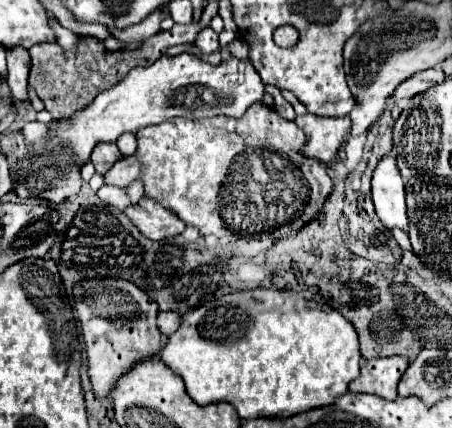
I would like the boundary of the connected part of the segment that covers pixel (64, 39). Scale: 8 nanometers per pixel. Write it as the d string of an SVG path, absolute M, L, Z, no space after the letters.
M49 22L53 28L55 28L55 34L57 34L57 44L59 46L63 46L63 48L73 48L75 44L77 44L77 36L71 32L71 30L65 30L65 28L61 28L61 24L57 24L57 22Z

